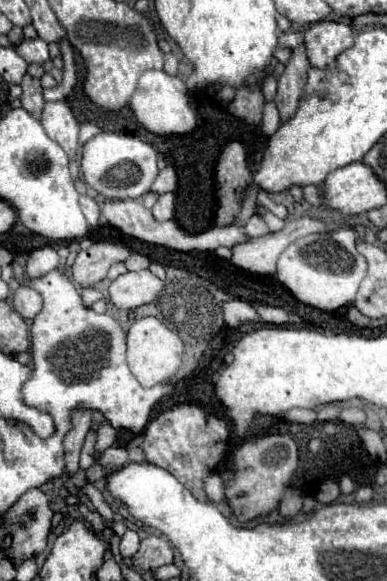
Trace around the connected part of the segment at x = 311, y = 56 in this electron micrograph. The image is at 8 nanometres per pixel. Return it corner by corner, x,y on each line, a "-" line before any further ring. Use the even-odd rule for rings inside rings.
319,21
311,25
305,31
305,51
311,67
327,67
331,65
339,53
349,49
353,45
353,29
347,23
335,23
335,21

